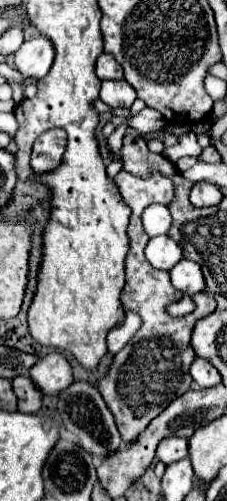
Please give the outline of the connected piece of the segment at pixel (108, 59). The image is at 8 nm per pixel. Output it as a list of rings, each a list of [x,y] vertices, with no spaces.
[[[111,53],[99,55],[99,59],[95,63],[95,73],[99,79],[123,79],[123,69],[115,61],[115,57],[111,57]]]

